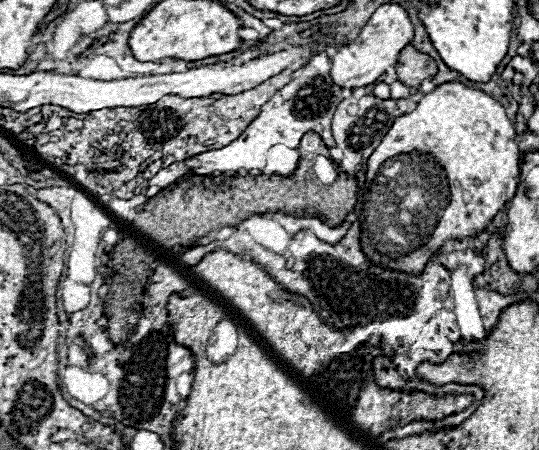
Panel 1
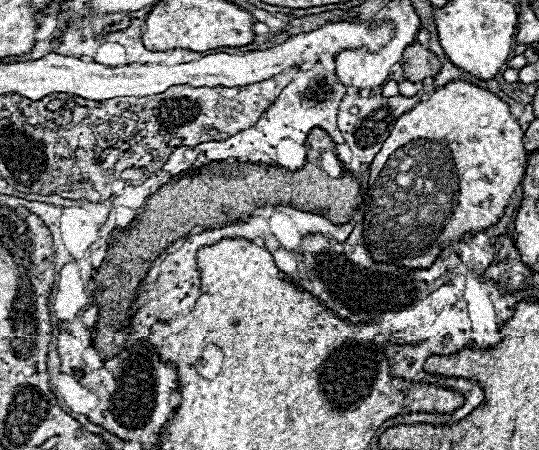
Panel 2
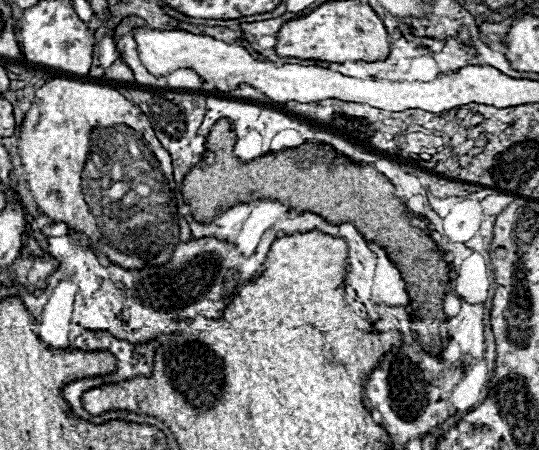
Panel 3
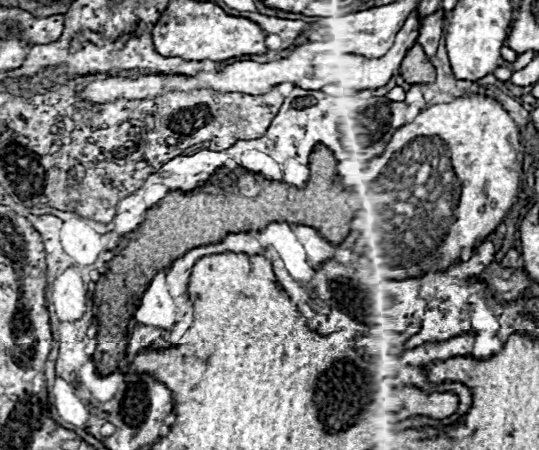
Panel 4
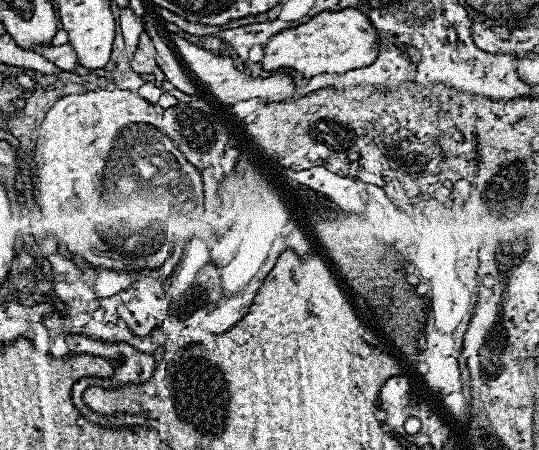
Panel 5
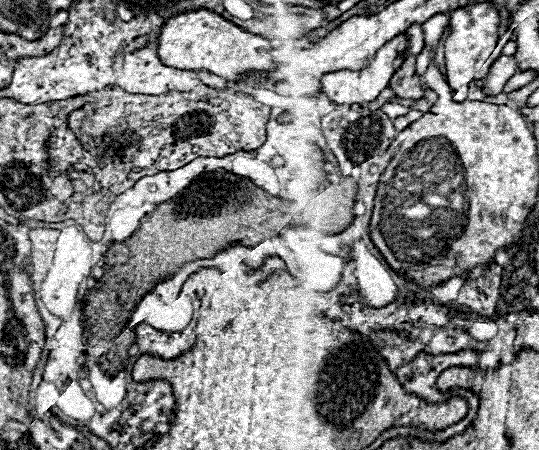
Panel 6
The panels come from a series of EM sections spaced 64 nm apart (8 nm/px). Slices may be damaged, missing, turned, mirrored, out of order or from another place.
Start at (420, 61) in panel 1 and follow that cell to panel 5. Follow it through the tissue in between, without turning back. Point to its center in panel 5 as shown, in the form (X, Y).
(146, 58)

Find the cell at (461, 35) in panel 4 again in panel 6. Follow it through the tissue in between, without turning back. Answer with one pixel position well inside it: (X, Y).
(475, 30)

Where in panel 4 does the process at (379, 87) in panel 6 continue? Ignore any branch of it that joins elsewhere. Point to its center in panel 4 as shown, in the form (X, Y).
(353, 72)

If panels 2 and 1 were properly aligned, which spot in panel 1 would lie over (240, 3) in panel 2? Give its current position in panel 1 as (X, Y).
(234, 10)

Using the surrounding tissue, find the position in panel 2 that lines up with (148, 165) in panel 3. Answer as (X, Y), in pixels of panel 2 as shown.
(393, 176)

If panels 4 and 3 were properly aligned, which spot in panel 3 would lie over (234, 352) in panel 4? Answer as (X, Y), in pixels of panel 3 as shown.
(306, 339)

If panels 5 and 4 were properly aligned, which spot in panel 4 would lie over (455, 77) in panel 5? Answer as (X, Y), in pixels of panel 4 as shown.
(82, 69)

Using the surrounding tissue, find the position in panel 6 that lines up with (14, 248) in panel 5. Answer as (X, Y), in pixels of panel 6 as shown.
(532, 252)

